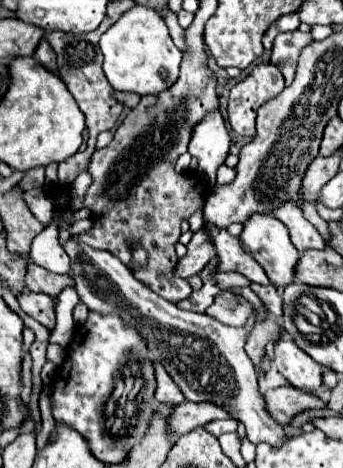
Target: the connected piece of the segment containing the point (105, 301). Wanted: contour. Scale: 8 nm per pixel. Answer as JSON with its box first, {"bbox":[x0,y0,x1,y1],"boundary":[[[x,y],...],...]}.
{"bbox":[62,236,288,448],"boundary":[[[72,236],[64,242],[62,248],[70,256],[72,276],[80,300],[90,310],[98,310],[100,314],[114,312],[122,316],[130,326],[134,326],[144,336],[154,360],[166,368],[174,382],[178,382],[180,390],[186,394],[186,400],[210,402],[218,406],[218,390],[224,390],[226,394],[220,406],[236,422],[242,422],[246,426],[248,440],[252,444],[266,442],[274,448],[282,446],[288,434],[284,432],[284,426],[270,416],[266,402],[258,390],[256,370],[244,350],[244,340],[250,332],[250,326],[254,326],[256,310],[242,328],[222,326],[206,314],[180,310],[176,304],[160,298],[148,286],[136,280],[130,268],[110,252],[80,244]]]}

